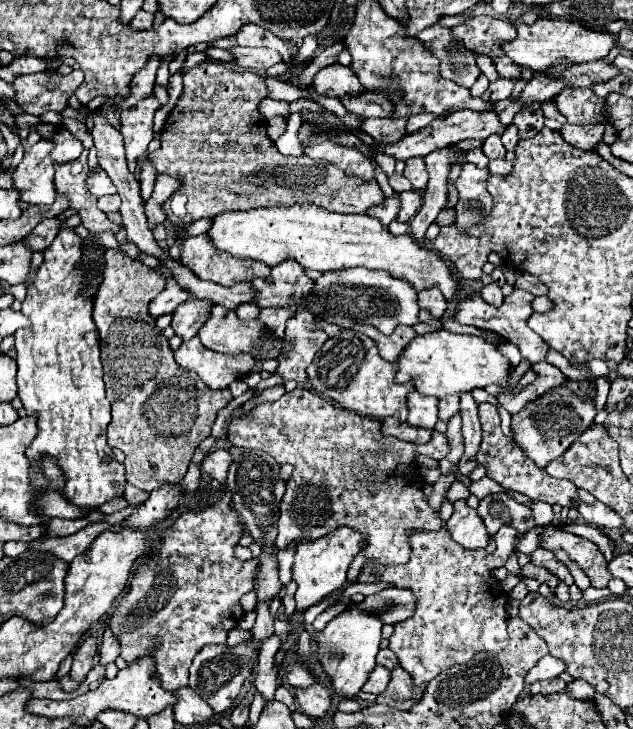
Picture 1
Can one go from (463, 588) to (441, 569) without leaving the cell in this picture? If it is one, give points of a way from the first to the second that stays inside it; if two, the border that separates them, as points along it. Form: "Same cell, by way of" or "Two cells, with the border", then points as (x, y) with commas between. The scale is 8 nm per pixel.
Same cell, by way of (452, 580)

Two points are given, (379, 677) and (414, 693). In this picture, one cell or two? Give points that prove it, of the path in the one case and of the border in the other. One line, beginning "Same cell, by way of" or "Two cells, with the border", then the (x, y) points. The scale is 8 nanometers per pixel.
Two cells, with the border (377, 695), (382, 694), (387, 689), (387, 686), (390, 682), (390, 671)

